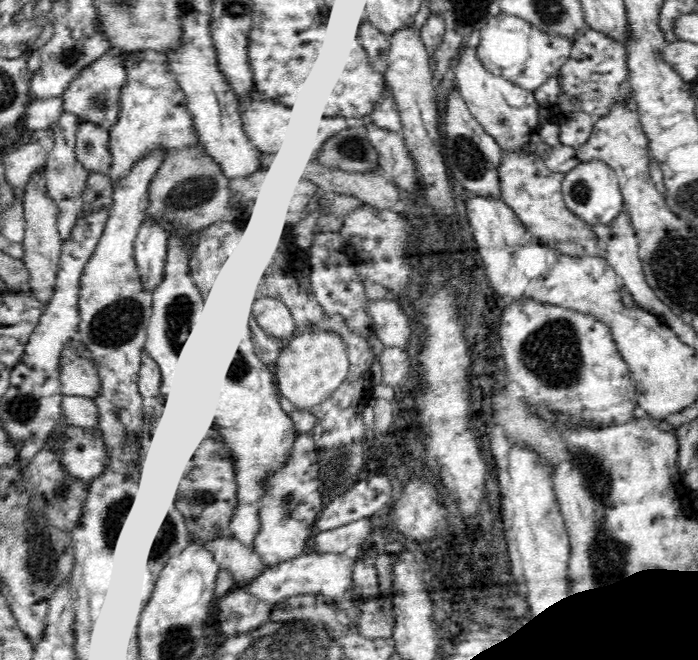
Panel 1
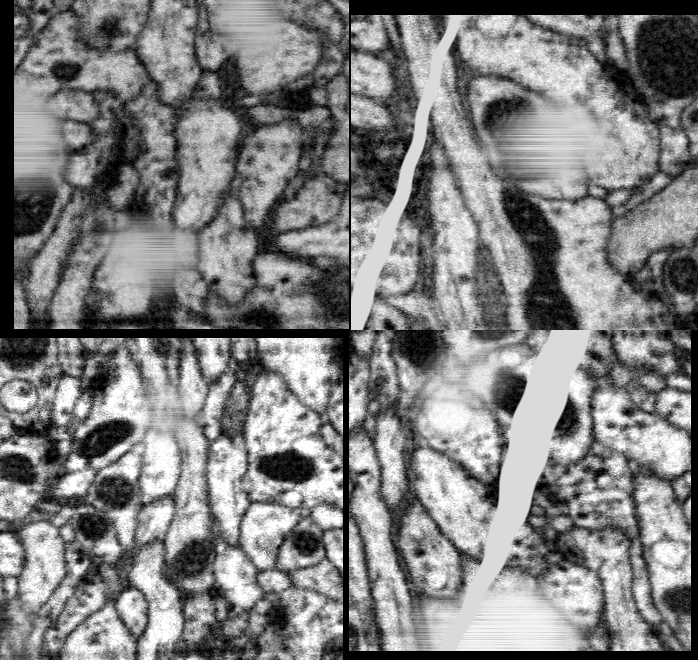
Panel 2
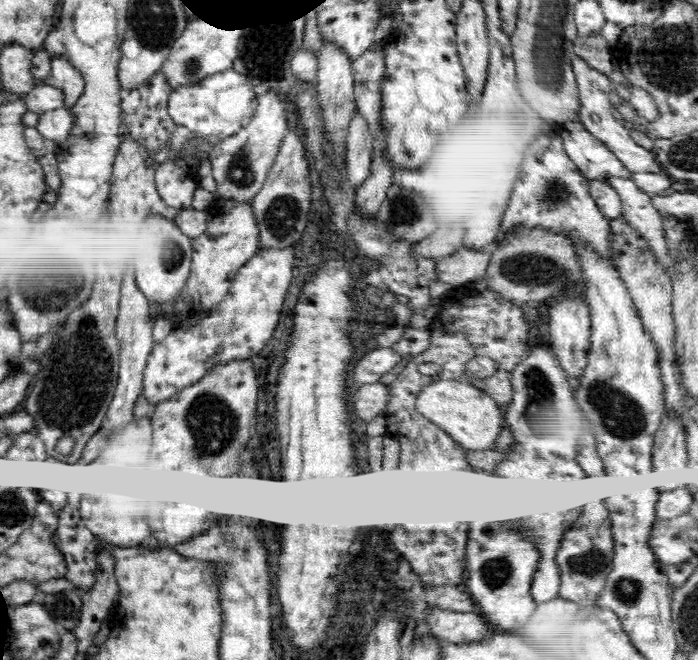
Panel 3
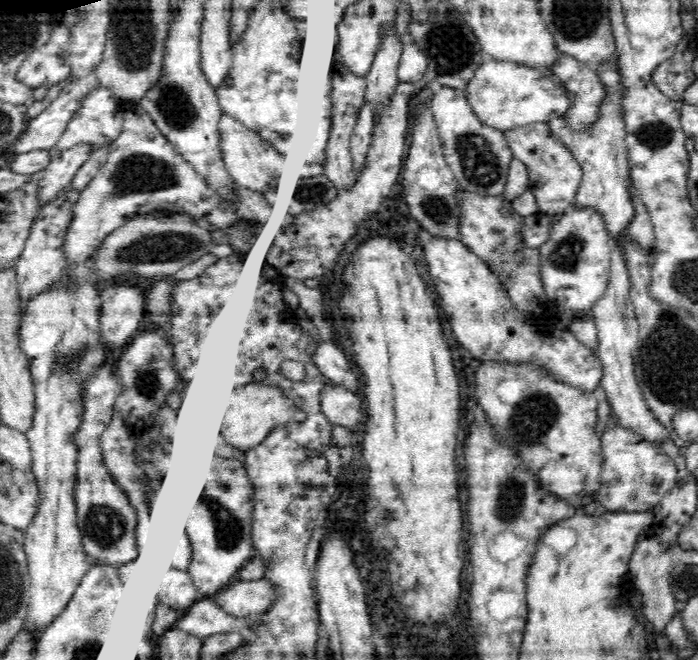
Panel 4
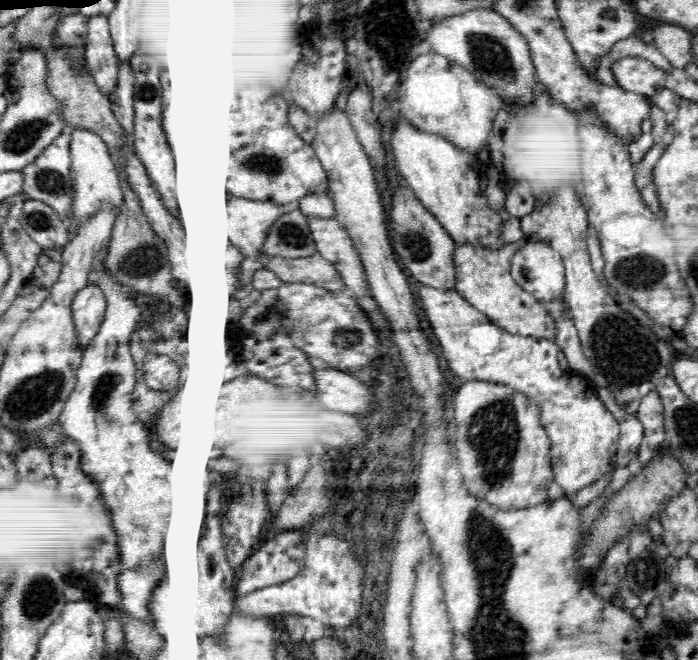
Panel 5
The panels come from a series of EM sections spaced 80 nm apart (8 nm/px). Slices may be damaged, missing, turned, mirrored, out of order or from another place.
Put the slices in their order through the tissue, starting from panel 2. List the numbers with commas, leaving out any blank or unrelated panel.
2, 5, 1, 3, 4

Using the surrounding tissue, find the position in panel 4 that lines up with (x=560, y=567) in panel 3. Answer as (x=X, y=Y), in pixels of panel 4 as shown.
(x=138, y=525)

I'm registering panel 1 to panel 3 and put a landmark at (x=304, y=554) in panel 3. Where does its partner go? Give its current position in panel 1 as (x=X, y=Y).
(x=456, y=442)

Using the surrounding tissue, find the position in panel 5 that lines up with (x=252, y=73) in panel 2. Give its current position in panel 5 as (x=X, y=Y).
(x=223, y=422)

